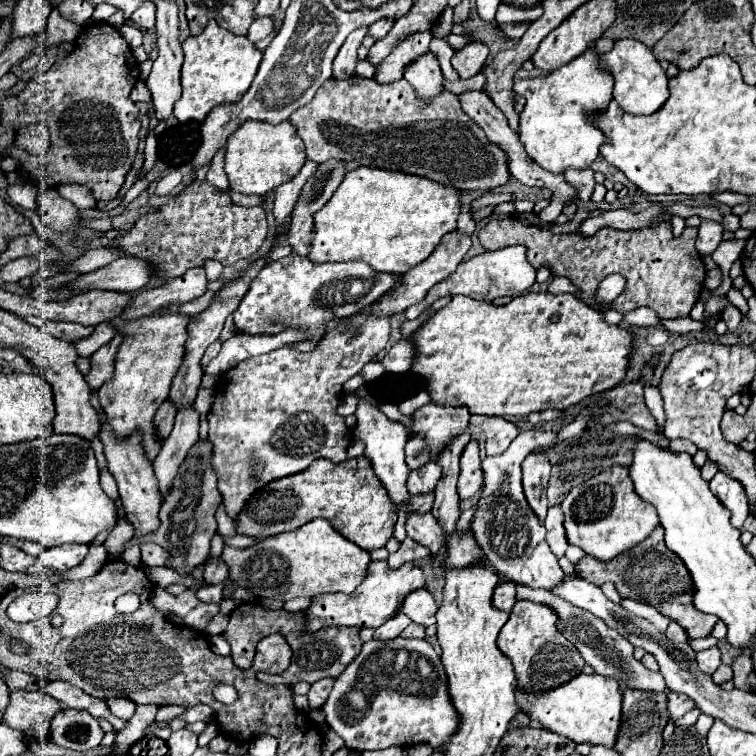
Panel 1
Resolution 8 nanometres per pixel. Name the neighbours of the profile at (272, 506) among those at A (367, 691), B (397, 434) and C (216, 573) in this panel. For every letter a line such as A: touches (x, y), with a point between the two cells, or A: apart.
A: apart
B: touches (380, 481)
C: apart

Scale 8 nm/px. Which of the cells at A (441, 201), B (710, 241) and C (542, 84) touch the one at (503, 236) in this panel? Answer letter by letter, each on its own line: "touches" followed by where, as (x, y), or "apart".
A: apart
B: touches (695, 246)
C: apart

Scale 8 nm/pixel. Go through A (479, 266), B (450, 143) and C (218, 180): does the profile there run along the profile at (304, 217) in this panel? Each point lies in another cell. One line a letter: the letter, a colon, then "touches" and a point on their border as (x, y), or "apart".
A: apart
B: touches (332, 158)
C: apart

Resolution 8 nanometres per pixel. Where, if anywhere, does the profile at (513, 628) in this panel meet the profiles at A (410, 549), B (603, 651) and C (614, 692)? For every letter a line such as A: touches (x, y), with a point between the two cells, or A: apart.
A: apart
B: touches (555, 625)
C: touches (549, 688)

